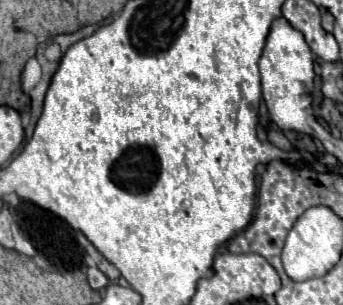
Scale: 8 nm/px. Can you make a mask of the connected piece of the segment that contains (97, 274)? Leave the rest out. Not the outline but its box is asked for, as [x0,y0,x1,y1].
[88,267,110,289]

